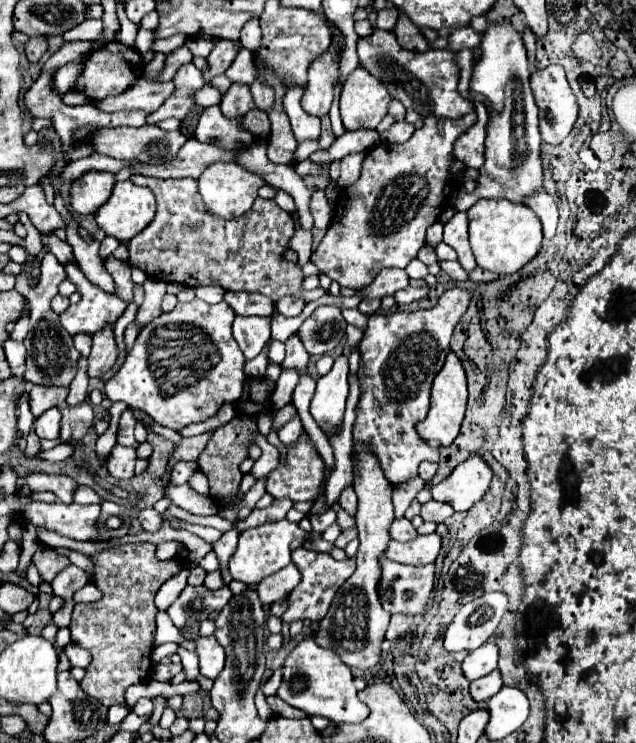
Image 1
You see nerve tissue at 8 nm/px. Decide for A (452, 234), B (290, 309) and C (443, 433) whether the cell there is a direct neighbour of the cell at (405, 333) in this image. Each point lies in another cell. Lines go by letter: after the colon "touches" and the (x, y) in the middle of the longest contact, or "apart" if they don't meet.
A: apart
B: apart
C: touches (430, 402)

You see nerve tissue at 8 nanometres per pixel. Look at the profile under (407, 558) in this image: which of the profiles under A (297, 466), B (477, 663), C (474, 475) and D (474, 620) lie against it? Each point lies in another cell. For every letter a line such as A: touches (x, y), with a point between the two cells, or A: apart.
A: apart
B: apart
C: apart
D: apart

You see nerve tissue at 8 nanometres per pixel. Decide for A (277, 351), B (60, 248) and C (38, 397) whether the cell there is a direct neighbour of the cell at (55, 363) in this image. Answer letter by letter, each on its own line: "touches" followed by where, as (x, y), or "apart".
A: apart
B: touches (55, 257)
C: touches (50, 385)

